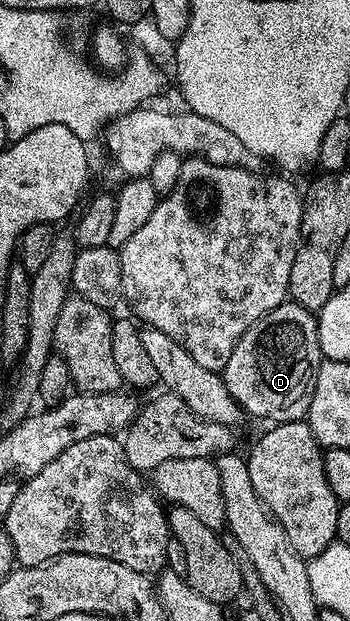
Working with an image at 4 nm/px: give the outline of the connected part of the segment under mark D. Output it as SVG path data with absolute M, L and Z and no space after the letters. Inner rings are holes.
M286 302L280 304L275 310L266 312L263 318L259 318L251 325L243 334L243 338L239 338L239 342L235 346L235 350L231 354L231 358L227 358L227 366L223 370L225 385L227 390L231 392L231 398L235 398L235 402L239 402L242 413L258 416L261 420L269 420L273 424L286 424L287 422L295 422L296 420L305 420L309 415L309 407L311 406L311 398L313 397L313 387L315 386L315 378L317 377L317 368L321 365L323 359L321 354L321 337L322 333L317 332L318 317L312 312L308 312L303 306Z

